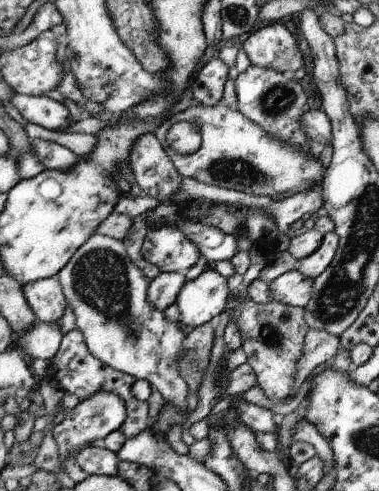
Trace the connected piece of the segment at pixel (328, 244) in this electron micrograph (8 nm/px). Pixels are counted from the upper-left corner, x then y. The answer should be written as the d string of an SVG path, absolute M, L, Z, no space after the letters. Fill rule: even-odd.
M333 230L324 234L319 248L313 254L297 262L297 270L305 279L315 280L333 262L338 249L339 237Z

